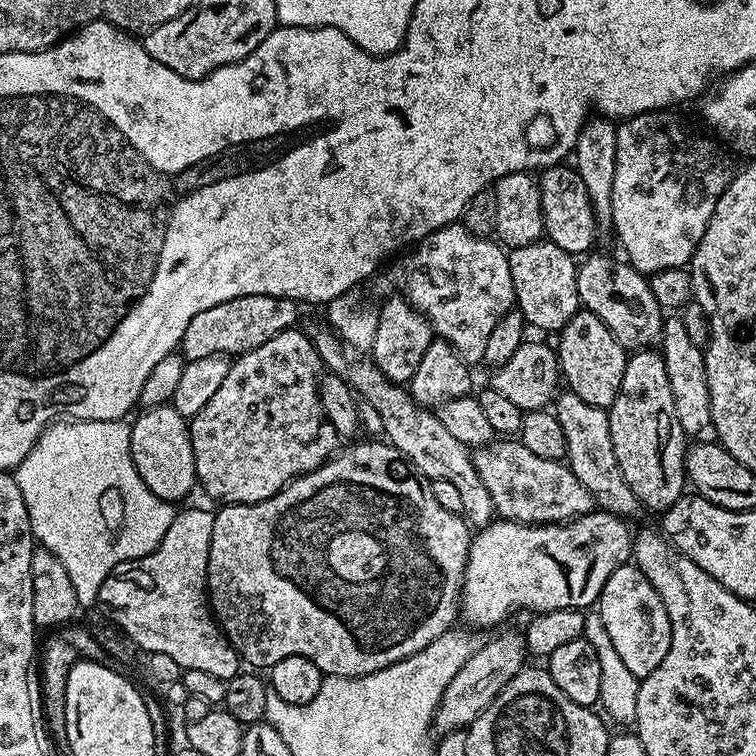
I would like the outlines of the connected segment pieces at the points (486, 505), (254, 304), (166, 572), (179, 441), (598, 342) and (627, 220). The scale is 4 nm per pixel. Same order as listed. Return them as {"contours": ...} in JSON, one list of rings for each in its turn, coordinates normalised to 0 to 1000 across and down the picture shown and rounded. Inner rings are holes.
{"contours":[[[[439,437],[430,438],[415,444],[418,467],[423,471],[425,483],[439,495],[458,493],[458,507],[467,520],[480,533],[495,537],[500,548],[505,548],[505,563],[512,586],[521,589],[557,631],[567,636],[597,638],[598,642],[606,643],[606,653],[611,659],[614,671],[612,681],[620,694],[649,693],[653,687],[653,673],[648,648],[638,643],[638,632],[632,632],[632,622],[627,622],[624,601],[616,589],[606,585],[606,579],[599,579],[590,570],[590,563],[585,563],[582,552],[575,544],[557,540],[545,528],[544,517],[538,512],[517,508],[505,495],[505,489],[500,489],[497,481],[483,479],[483,481],[466,481],[460,487],[462,467],[450,444]]],[[[331,389],[278,405],[278,410],[267,410],[267,415],[257,415],[257,421],[251,421],[251,431],[246,431],[246,442],[241,442],[238,448],[237,464],[245,478],[279,471],[319,471],[388,433],[393,427],[392,407],[394,402],[390,397],[352,389]]],[[[238,672],[225,701],[202,730],[181,741],[168,741],[156,749],[135,770],[130,790],[131,803],[138,803],[142,819],[148,820],[192,864],[225,865],[242,886],[272,886],[283,897],[300,901],[320,888],[320,874],[312,856],[291,833],[286,816],[280,813],[275,791],[275,739],[278,738],[278,706],[283,706],[283,681],[270,672]]],[[[226,534],[204,537],[202,540],[190,540],[187,550],[181,556],[173,557],[175,573],[172,574],[172,595],[175,597],[175,610],[193,643],[209,659],[224,664],[234,664],[255,644],[261,644],[259,612],[257,611],[257,590],[251,585],[249,573],[250,557],[235,542],[230,542]]],[[[776,410],[762,413],[759,421],[741,435],[738,448],[738,485],[750,517],[765,521],[765,526],[780,537],[800,542],[808,540],[823,511],[823,495],[831,483],[832,467],[817,455],[796,422]]],[[[889,146],[851,148],[832,153],[815,171],[817,204],[812,209],[808,300],[815,302],[815,312],[831,337],[825,337],[829,348],[851,362],[914,351],[918,331],[929,310],[934,310],[939,283],[944,283],[950,262],[971,231],[970,208],[940,179],[937,181],[919,175],[902,155],[892,149]]]]}

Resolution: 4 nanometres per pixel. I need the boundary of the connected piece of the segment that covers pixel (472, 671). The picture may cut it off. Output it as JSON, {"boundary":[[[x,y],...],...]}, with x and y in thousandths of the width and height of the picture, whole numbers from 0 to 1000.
{"boundary":[[[669,836],[648,848],[643,847],[590,907],[573,952],[573,964],[585,974],[618,964],[648,934],[648,929],[668,910],[675,897],[683,896],[694,882],[693,870],[697,868],[697,848],[689,837]]]}

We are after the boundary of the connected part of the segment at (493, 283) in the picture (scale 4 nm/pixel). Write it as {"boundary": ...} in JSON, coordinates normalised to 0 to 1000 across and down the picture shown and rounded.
{"boundary":[[[612,295],[591,296],[571,307],[562,317],[554,319],[538,335],[540,340],[530,347],[520,362],[519,370],[525,376],[541,402],[566,423],[573,440],[614,475],[620,484],[632,483],[643,468],[643,452],[653,438],[653,431],[671,413],[679,411],[683,390],[675,373],[675,347],[672,333],[655,316],[626,312]]]}

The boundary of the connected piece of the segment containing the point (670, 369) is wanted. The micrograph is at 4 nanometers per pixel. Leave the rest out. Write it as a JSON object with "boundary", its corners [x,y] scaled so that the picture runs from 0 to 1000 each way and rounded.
{"boundary":[[[880,417],[878,433],[870,451],[870,464],[881,479],[881,495],[886,500],[886,521],[892,521],[892,542],[897,542],[897,558],[902,558],[906,578],[930,578],[926,575],[931,570],[935,573],[942,560],[939,511],[934,505],[930,459],[913,448],[903,417]]]}

